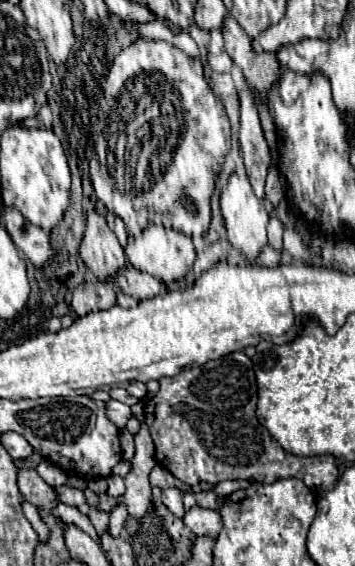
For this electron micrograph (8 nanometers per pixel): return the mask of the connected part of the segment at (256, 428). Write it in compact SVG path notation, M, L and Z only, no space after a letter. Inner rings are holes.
M229 353L217 361L209 361L201 367L191 367L181 371L177 377L165 377L159 381L159 393L145 401L145 423L151 431L151 439L155 443L155 461L171 471L179 481L187 485L197 485L201 481L219 483L225 479L245 479L259 483L273 483L285 477L303 479L305 485L317 493L329 491L333 483L337 483L339 469L333 455L319 457L297 457L285 453L281 445L269 435L269 431L257 421L255 405L257 405L257 383L251 359L241 353Z

